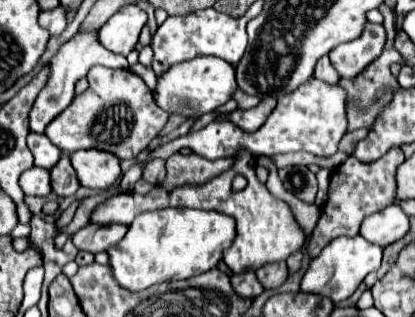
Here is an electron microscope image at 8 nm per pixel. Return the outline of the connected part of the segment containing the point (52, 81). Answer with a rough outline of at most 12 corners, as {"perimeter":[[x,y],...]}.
{"perimeter":[[79,30],[51,58],[51,78],[31,112],[43,134],[75,96],[75,82],[95,64],[129,68],[105,50],[97,32]]}

